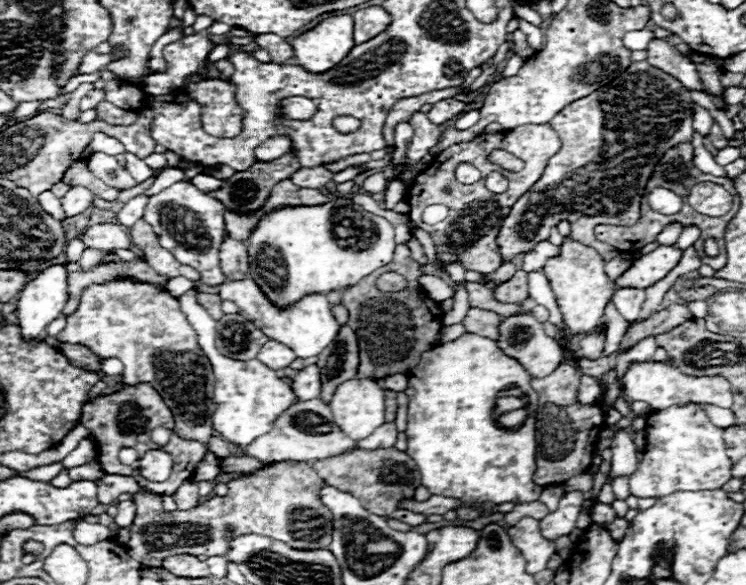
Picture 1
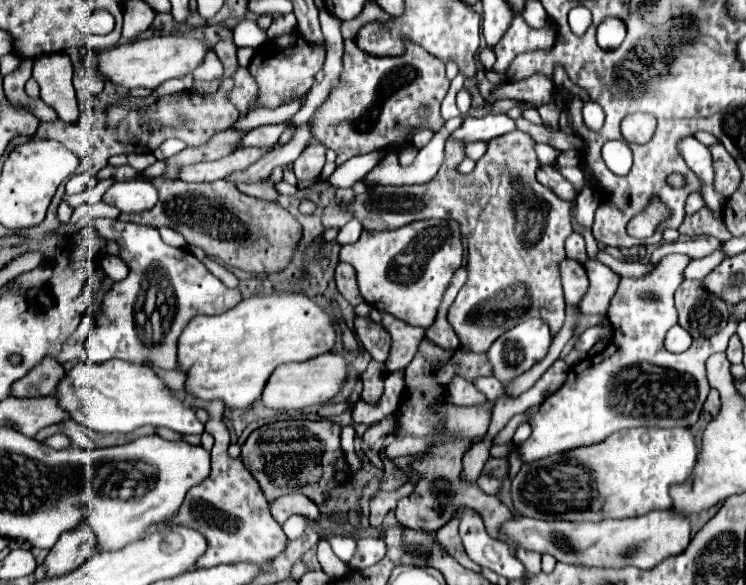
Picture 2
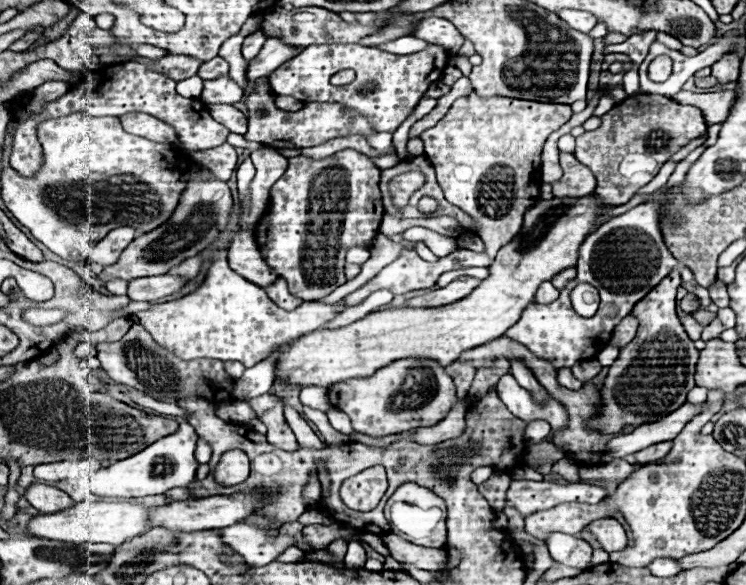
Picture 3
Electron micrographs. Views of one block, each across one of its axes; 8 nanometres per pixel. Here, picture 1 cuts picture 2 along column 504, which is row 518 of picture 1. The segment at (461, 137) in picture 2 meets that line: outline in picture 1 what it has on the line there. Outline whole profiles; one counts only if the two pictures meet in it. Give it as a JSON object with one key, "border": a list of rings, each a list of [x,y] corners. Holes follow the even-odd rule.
{"border":[[[124,500],[124,502],[118,502],[118,514],[116,514],[116,524],[120,528],[126,528],[126,526],[132,526],[134,522],[134,516],[136,516],[136,504],[132,500]]]}

